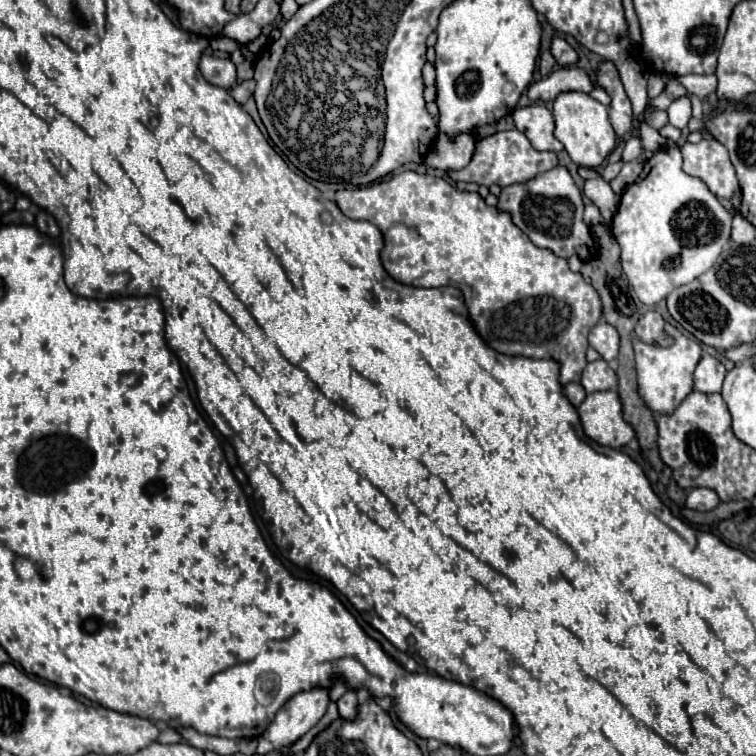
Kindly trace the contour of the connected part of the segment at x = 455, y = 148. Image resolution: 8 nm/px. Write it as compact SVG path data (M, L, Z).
M460 133L454 139L448 135L440 135L436 143L436 151L426 157L426 165L442 171L458 171L466 167L474 155L476 139L470 133Z

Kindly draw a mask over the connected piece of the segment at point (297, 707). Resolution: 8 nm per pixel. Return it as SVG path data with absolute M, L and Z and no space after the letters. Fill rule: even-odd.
M312 689L308 693L294 695L270 723L270 727L258 739L256 753L270 753L296 743L308 729L312 729L328 707L328 689Z

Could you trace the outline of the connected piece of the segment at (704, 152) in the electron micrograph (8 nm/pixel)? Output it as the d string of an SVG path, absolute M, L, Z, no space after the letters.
M702 139L700 143L684 143L680 147L684 157L684 171L700 177L710 191L720 199L730 199L740 187L730 163L728 151L714 139Z

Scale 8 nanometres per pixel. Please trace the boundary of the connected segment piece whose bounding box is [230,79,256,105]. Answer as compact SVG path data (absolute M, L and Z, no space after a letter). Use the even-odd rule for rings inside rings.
M250 79L250 81L242 81L242 83L238 83L236 87L232 87L230 89L230 95L242 105L242 103L246 103L248 101L248 97L252 97L252 93L254 93L254 81Z

